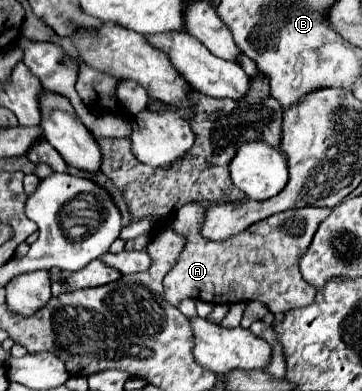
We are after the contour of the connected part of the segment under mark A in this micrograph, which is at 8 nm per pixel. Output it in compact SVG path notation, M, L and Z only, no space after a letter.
M187 203L170 220L171 228L187 238L187 244L177 264L163 280L167 302L177 306L183 298L195 298L209 304L257 300L273 314L283 314L313 302L317 290L303 280L299 272L299 258L305 254L307 244L311 244L317 226L329 216L329 208L285 210L269 216L267 220L255 222L241 234L235 234L223 242L207 240L200 234L204 211L204 207L198 203Z

